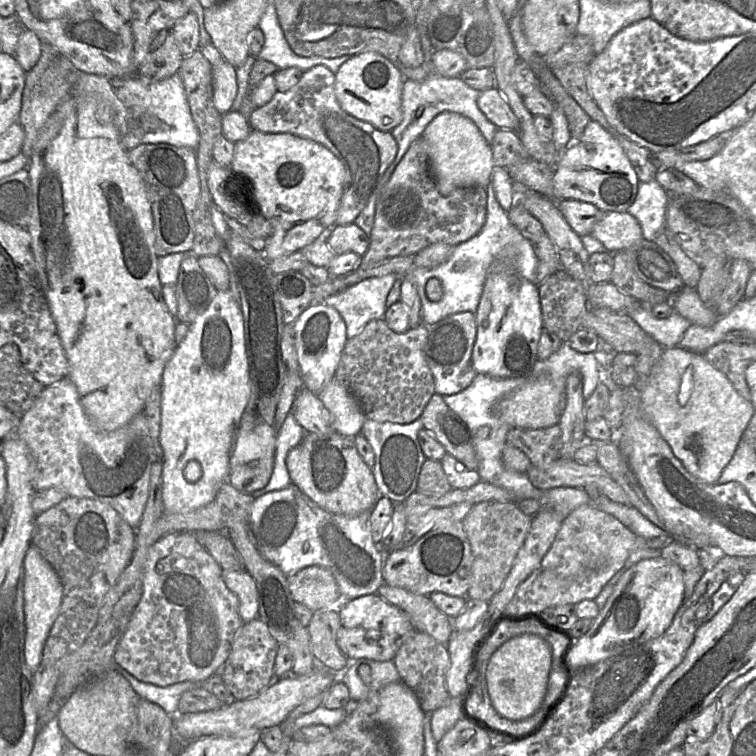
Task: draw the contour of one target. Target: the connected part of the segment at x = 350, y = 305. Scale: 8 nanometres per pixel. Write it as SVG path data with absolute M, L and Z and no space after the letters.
M392 273L367 278L322 302L340 313L346 325L347 339L351 339L359 335L371 320L384 318L387 296L399 278Z

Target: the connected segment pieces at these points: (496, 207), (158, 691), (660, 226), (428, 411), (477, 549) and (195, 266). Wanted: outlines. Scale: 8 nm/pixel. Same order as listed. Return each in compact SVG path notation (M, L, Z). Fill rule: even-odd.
M488 184L485 189L487 193L486 219L481 230L470 239L453 247L451 256L442 264L432 268L413 267L404 275L416 286L421 302L421 320L426 325L435 324L459 312L469 311L476 314L487 273L499 256L510 258L522 277L537 286L539 284L536 278L539 260L531 241L513 225L508 211L503 210L496 200L493 187ZM431 278L439 279L442 283L444 293L439 301L431 301L426 295L425 287Z
M117 664L113 667L113 670L121 674L129 682L132 689L140 698L158 705L167 714L173 716L177 714L178 703L184 692L205 687L206 685L206 683L199 684L187 681L167 686L156 686L136 679Z
M656 180L640 182L638 192L627 213L640 224L644 239L654 241L666 227L666 209L669 197Z
M434 393L420 418L424 429L443 445L447 453L461 461L467 468L477 470L478 458L470 429L448 407L442 395Z
M488 500L472 507L462 520L473 556L472 582L467 599L489 601L501 588L528 534L531 519L532 516L522 512L514 502Z
M188 253L181 262L176 282L178 311L175 320L191 324L206 311L217 292L201 269L198 257Z

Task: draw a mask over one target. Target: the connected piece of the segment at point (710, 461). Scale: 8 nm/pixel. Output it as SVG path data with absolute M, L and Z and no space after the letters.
M679 346L669 347L661 353L651 369L646 386L640 392L640 402L645 417L659 431L675 457L691 475L707 484L717 483L755 411L754 404L743 398L728 377L713 366L703 353Z

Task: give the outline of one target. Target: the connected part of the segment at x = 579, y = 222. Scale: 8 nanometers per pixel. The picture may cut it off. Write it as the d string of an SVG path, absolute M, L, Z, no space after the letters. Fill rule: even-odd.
M561 199L555 202L563 217L580 236L589 235L604 215L602 210L585 201Z

